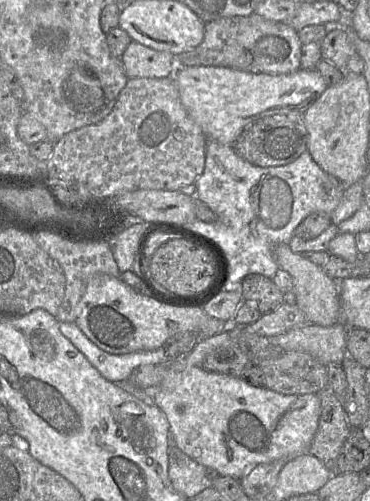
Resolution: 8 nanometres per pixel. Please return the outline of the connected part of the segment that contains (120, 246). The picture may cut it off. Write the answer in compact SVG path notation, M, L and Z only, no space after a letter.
M135 221L123 232L108 241L120 273L132 270L137 276L139 275L138 263L134 256L139 237L146 227L147 222Z

